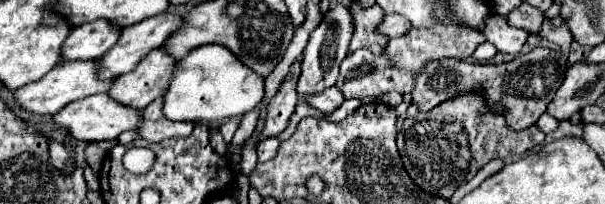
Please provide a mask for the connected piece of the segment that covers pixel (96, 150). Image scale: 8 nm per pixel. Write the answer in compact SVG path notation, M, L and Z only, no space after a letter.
M99 141L99 143L87 143L87 149L85 149L85 159L87 159L87 165L93 169L95 175L99 175L99 169L101 169L101 163L105 159L105 155L109 153L111 147L115 147L117 141Z

